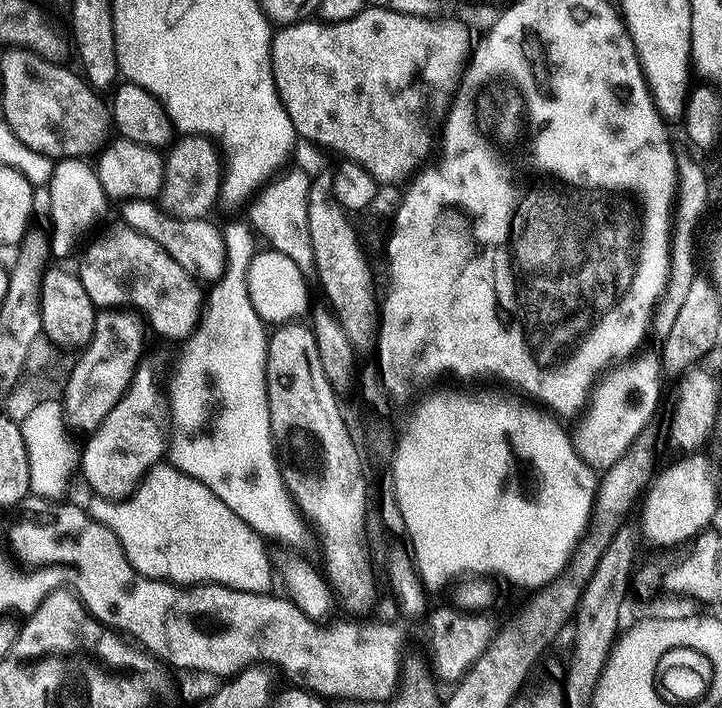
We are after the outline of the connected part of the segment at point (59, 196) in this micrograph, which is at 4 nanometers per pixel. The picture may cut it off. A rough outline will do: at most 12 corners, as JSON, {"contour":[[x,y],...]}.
{"contour":[[85,159],[55,165],[53,257],[68,256],[110,207]]}

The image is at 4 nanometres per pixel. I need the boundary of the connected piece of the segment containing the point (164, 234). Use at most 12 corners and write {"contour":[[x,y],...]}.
{"contour":[[153,200],[121,203],[123,225],[154,240],[200,282],[224,273],[209,219],[182,220]]}

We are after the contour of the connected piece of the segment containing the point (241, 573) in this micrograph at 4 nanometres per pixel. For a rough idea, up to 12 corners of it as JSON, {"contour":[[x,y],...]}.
{"contour":[[161,462],[86,511],[136,571],[267,593],[266,541]]}

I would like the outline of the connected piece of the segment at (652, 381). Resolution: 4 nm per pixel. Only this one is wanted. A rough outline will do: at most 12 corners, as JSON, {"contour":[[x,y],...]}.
{"contour":[[655,359],[605,375],[576,453],[593,470],[625,456],[660,404]]}

